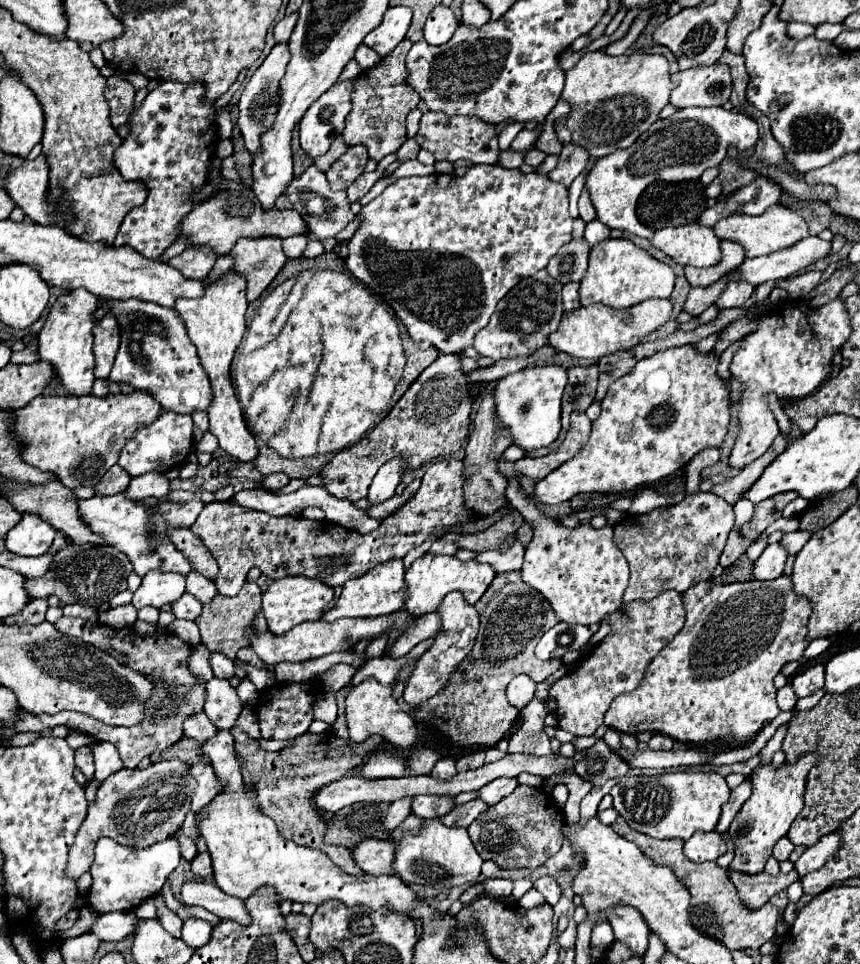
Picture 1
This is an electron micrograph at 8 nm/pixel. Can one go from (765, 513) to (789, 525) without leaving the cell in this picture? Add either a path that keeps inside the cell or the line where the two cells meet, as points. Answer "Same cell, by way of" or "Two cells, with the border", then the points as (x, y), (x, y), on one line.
Two cells, with the border (757, 539), (771, 524), (773, 524), (776, 520), (782, 517)

